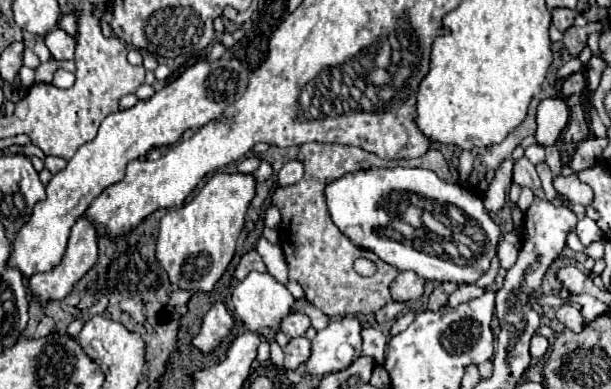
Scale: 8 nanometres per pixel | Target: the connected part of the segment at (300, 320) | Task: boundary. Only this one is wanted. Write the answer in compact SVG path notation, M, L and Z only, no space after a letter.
M291 312L281 324L281 332L285 332L289 338L297 338L297 336L303 336L309 326L311 326L311 320L307 318L307 314Z

